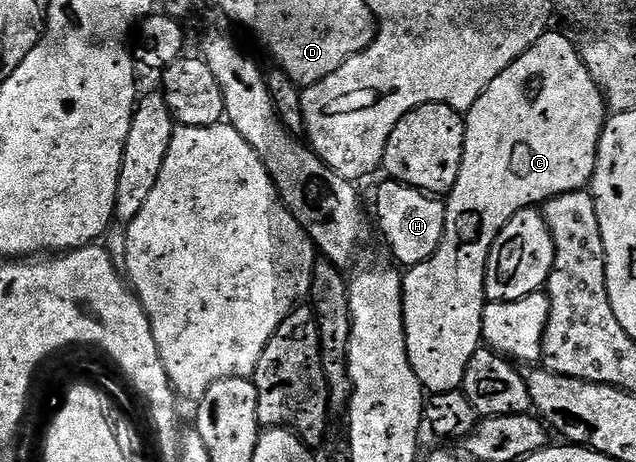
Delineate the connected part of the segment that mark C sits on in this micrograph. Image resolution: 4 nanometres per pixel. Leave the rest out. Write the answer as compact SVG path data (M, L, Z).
M547 30L546 34L538 38L536 45L532 45L524 54L516 57L516 61L512 61L512 65L508 65L508 69L504 69L504 73L500 73L500 77L496 77L496 81L492 81L492 85L488 85L488 89L484 89L484 93L480 93L476 105L472 105L472 109L465 112L466 136L464 137L464 153L460 161L460 173L456 185L444 199L446 205L446 238L440 241L436 253L432 253L432 257L428 261L409 268L402 276L404 337L408 345L408 361L412 361L412 369L416 373L416 377L420 377L423 392L430 395L459 390L464 381L464 373L468 369L468 361L472 361L472 353L476 353L479 347L483 346L482 318L488 302L486 297L486 266L488 265L490 250L500 233L500 229L504 229L504 225L508 225L508 221L512 221L512 217L516 217L516 213L520 213L524 209L537 208L560 193L587 190L591 179L594 177L600 137L602 136L602 130L606 128L608 118L606 99L596 85L592 73L588 73L586 62L582 59L576 43L574 47L573 41L568 36L561 35L560 32L554 30Z

